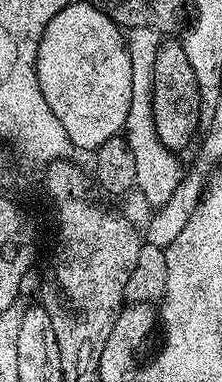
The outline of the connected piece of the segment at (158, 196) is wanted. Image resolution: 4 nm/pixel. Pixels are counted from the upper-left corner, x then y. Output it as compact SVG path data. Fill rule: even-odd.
M136 27L125 34L128 55L132 59L132 103L128 107L128 119L124 136L128 147L132 147L132 155L136 155L136 189L142 192L142 197L151 207L159 207L167 203L168 199L175 194L176 187L180 186L180 181L184 174L184 165L177 161L168 146L157 137L156 123L153 122L153 68L156 62L156 53L161 45L156 45L157 29L152 27Z

